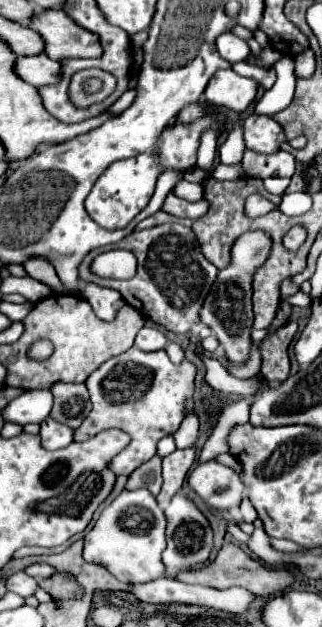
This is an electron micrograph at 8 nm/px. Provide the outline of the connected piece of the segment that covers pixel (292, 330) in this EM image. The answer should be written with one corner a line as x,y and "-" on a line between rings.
289,321
280,330
270,336
270,340
264,340
262,344
262,370
260,374
268,382
284,382
290,374
290,358
288,358
288,346
298,331
298,324

